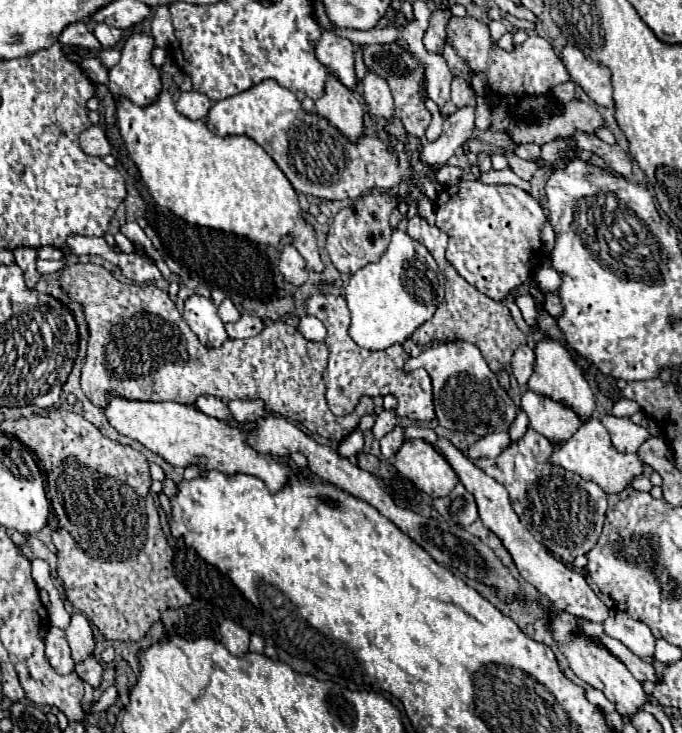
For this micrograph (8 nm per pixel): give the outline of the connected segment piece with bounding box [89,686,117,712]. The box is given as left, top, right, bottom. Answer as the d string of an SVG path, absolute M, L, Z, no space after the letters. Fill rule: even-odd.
M109 686L109 688L103 692L103 696L97 700L97 704L95 704L89 712L101 712L101 710L107 710L115 700L117 700L117 688L115 688L115 686Z

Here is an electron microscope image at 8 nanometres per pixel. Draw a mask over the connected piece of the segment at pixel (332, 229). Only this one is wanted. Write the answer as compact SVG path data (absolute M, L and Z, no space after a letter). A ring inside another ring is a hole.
M387 192L365 194L335 214L327 232L325 248L329 252L333 266L341 274L353 274L365 264L371 264L373 260L381 258L381 252L385 252L391 240L393 228L389 224L389 216L397 208L397 204L399 204L399 196L391 196ZM355 206L357 206L357 212L355 212Z

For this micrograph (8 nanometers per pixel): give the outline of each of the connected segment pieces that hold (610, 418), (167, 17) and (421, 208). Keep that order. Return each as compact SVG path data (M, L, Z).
M605 414L601 422L611 434L611 442L619 452L637 452L639 446L651 438L647 428L633 424L629 418L617 418L613 414Z
M165 4L155 8L153 22L151 22L151 32L153 32L153 40L159 48L167 48L175 40L173 26L171 26L171 14L169 14L169 8Z
M418 199L418 213L422 216L429 225L435 225L436 213L433 204L427 199Z

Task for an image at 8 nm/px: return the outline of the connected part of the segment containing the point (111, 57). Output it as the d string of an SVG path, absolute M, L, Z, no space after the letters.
M105 48L99 52L99 60L101 64L105 64L105 68L113 68L119 62L119 58L121 58L119 48Z

